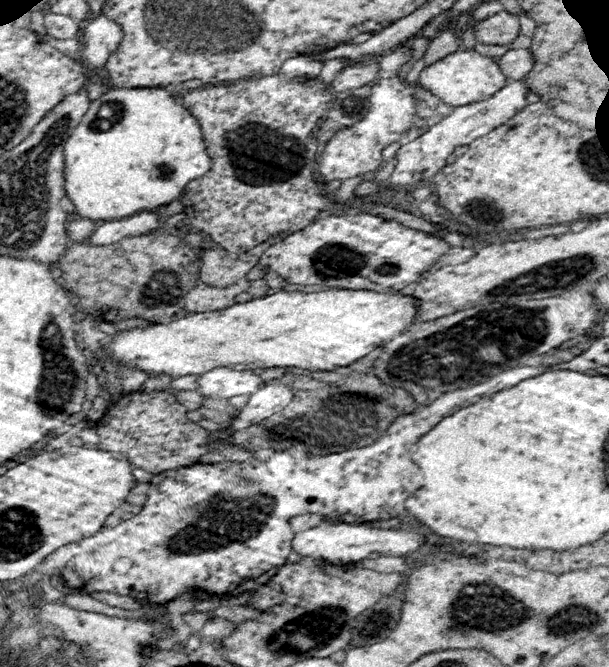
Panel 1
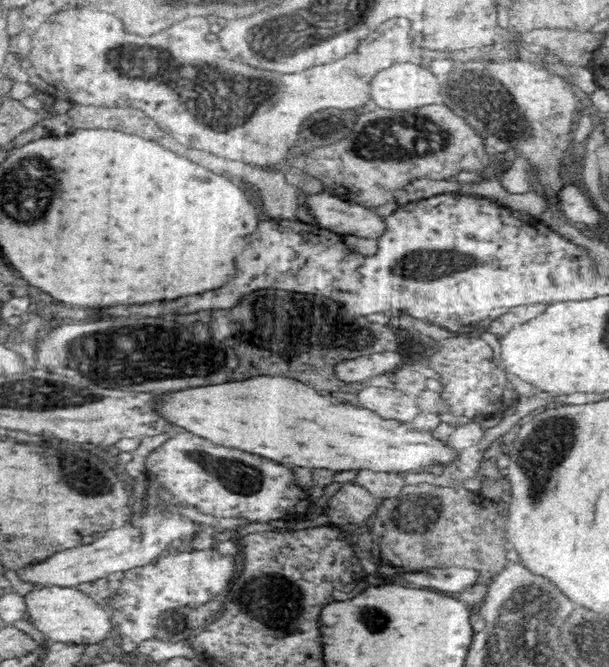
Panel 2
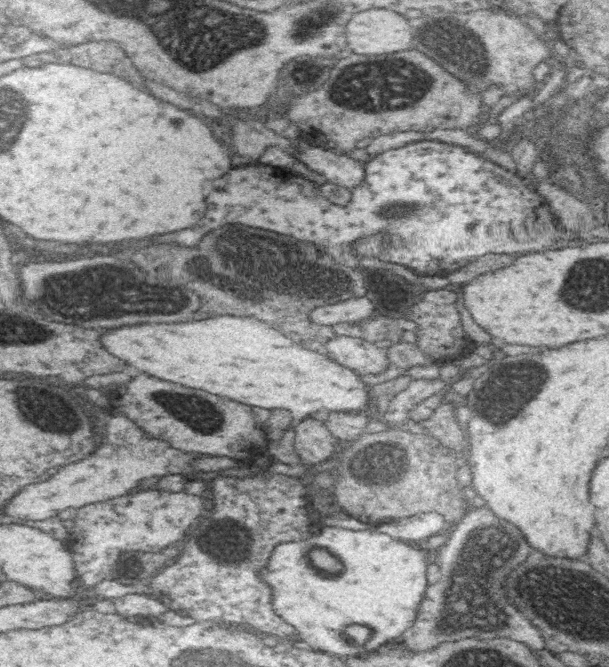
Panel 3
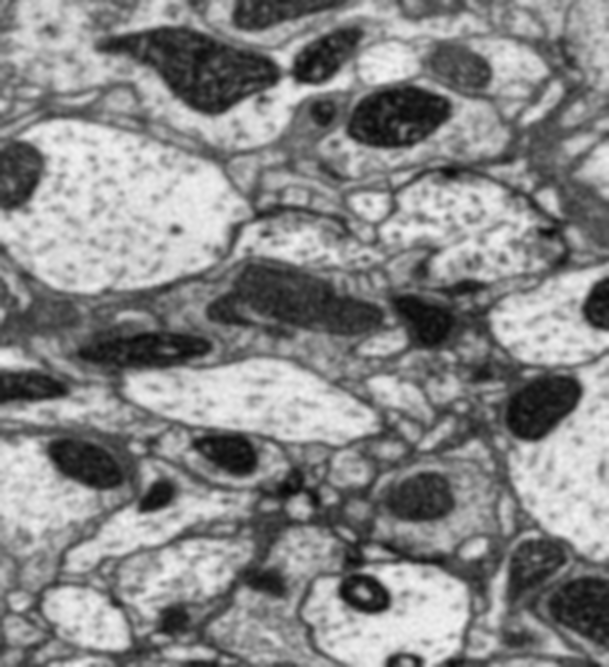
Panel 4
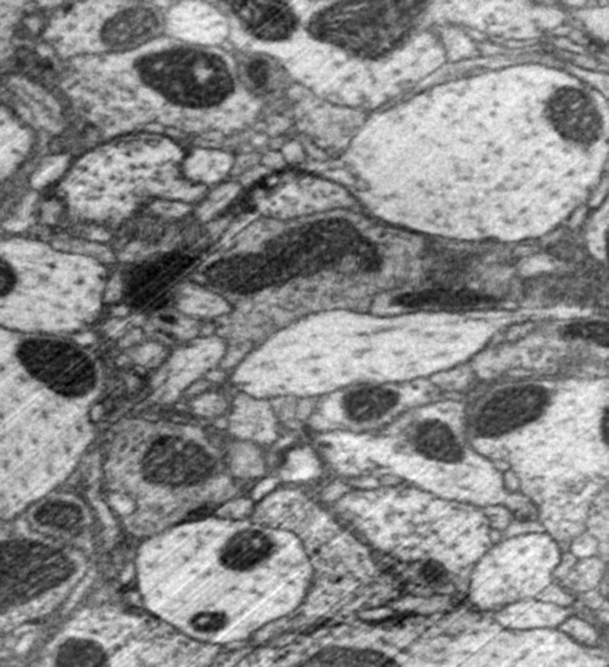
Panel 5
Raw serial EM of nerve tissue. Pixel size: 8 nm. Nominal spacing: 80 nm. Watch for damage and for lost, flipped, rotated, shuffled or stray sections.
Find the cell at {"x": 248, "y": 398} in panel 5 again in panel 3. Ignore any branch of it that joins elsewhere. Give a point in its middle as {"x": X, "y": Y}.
{"x": 315, "y": 443}

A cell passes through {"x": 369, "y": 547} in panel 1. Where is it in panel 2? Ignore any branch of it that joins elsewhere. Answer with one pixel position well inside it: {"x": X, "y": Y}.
{"x": 344, "y": 217}

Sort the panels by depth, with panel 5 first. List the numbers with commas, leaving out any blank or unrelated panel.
5, 4, 3, 2, 1

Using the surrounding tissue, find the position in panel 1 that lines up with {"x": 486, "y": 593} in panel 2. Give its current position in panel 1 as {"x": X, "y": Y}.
{"x": 66, "y": 233}

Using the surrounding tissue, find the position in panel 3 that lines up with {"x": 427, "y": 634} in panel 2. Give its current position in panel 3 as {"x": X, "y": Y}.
{"x": 383, "y": 580}

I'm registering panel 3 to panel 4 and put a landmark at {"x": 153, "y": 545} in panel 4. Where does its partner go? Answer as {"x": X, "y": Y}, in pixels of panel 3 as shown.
{"x": 112, "y": 496}

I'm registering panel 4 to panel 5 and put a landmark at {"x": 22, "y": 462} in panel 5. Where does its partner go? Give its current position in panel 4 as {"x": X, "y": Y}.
{"x": 580, "y": 497}

